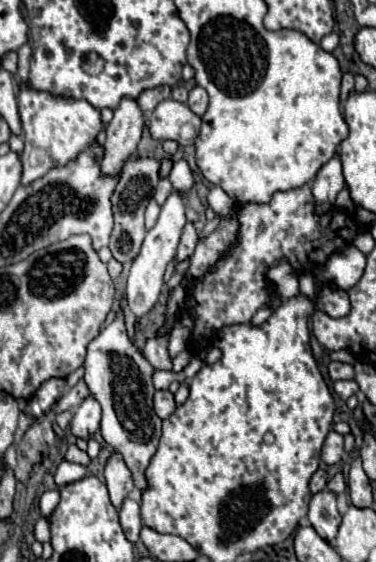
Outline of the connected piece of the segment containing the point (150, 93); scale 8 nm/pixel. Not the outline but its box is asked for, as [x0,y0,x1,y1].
[136,87,170,115]

